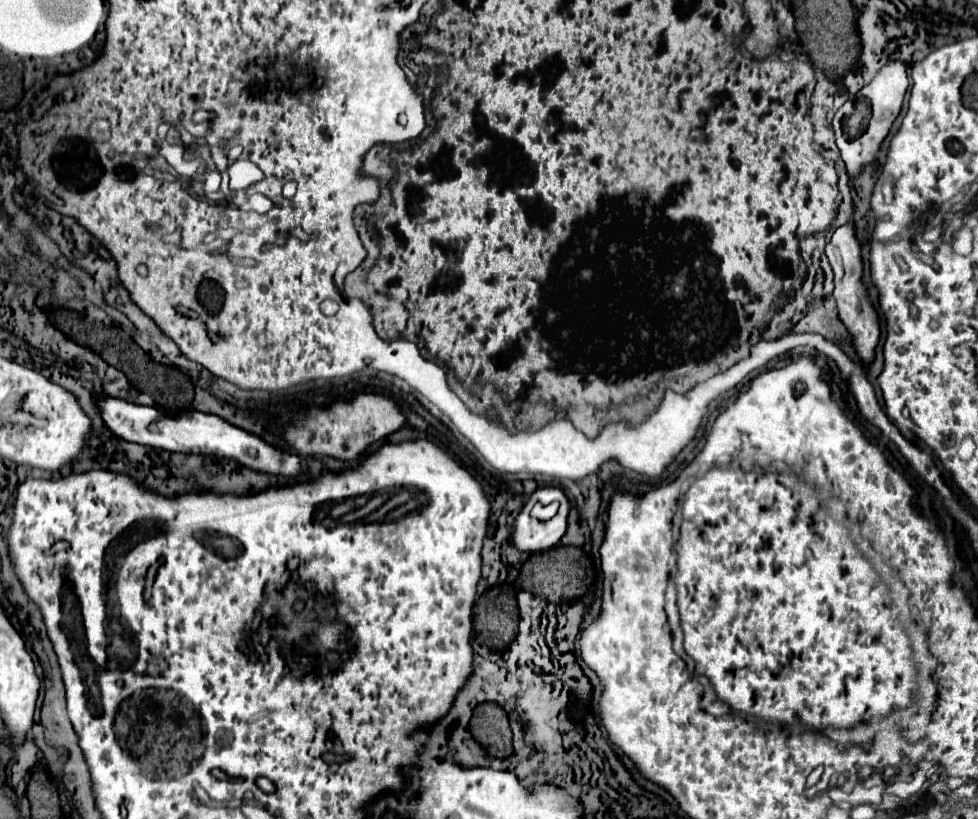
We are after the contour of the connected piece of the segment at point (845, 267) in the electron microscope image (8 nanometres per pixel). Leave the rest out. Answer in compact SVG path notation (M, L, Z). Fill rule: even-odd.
M851 222L839 226L833 232L831 242L825 248L825 254L833 266L835 272L835 300L837 300L837 310L839 310L839 318L841 322L847 326L847 330L853 336L853 344L861 356L863 362L871 362L873 360L873 350L879 342L881 336L881 328L879 328L879 316L877 310L873 308L869 296L867 296L867 288L863 284L863 258L861 258L861 244L855 236L855 226Z

